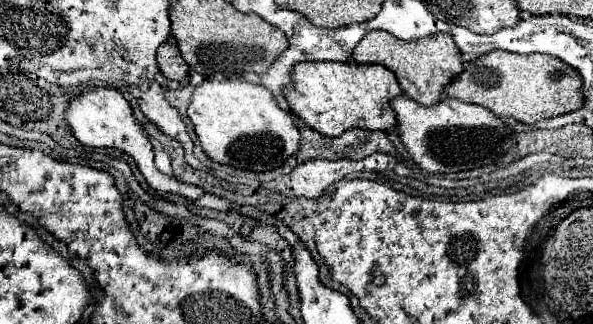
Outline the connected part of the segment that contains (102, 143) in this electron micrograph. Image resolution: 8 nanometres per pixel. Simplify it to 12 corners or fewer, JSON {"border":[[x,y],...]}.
{"border":[[89,86],[69,100],[73,136],[119,148],[153,190],[193,200],[197,186],[161,174],[121,92]]}

